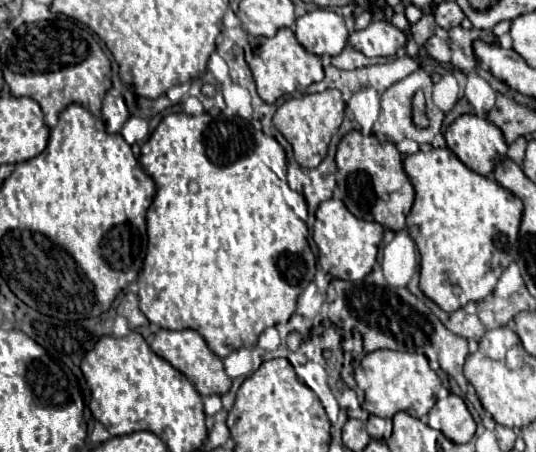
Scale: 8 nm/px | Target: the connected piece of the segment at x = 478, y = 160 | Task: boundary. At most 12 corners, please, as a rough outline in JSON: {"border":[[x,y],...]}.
{"border":[[461,115],[447,147],[473,171],[491,177],[507,155],[499,127]]}

